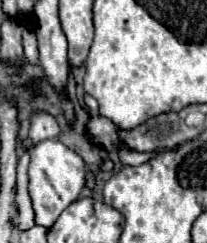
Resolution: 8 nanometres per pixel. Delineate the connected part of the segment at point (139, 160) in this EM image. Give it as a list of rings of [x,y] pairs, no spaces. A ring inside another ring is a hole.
[[[124,146],[118,148],[118,154],[120,154],[120,160],[122,164],[128,164],[128,166],[138,166],[138,164],[144,164],[152,158],[156,158],[160,152],[150,152],[150,154],[140,154],[140,152],[132,152],[132,150],[126,150]]]

